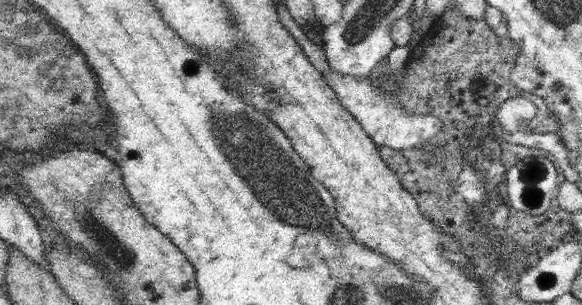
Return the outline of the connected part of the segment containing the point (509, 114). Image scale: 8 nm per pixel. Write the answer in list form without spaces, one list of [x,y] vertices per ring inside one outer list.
[[[514,96],[508,98],[498,109],[497,119],[500,121],[502,136],[500,138],[502,146],[506,147],[506,141],[512,143],[522,143],[522,145],[532,145],[528,141],[528,135],[532,133],[530,123],[536,119],[538,107],[526,96]]]

